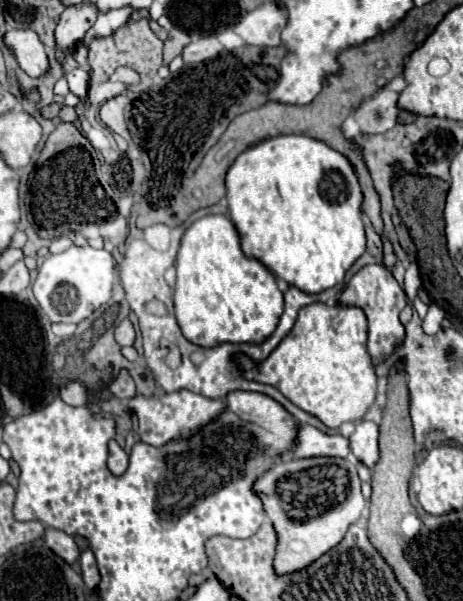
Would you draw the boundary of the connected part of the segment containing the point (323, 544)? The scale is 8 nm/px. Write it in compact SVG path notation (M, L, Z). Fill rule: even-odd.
M328 457L284 459L284 461L276 463L274 469L270 469L264 477L260 477L260 481L256 481L256 491L264 503L266 515L274 523L274 529L280 537L278 549L276 549L276 559L274 559L276 573L292 573L292 571L304 569L306 565L316 561L320 555L330 551L334 545L338 545L342 541L346 529L360 519L362 509L366 505L362 491L360 491L358 473L352 473L352 469L348 469L348 505L330 505L328 513L324 513L324 515L332 515L332 517L312 517L312 521L292 521L288 517L288 513L284 513L284 505L280 505L280 493L276 493L276 485L280 485L280 477L288 477L288 473L292 473L292 469L308 469L308 465L328 465Z

